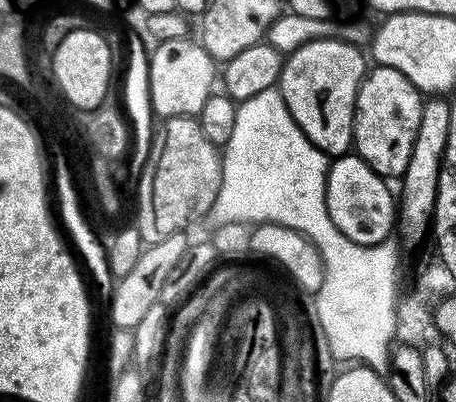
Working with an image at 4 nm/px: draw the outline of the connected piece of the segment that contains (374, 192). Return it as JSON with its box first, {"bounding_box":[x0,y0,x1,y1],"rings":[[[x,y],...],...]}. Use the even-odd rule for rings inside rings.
{"bounding_box":[327,154,391,246],"rings":[[[357,154],[338,157],[330,165],[327,173],[327,209],[329,218],[353,242],[368,246],[376,243],[377,236],[367,232],[367,220],[375,216],[375,208],[383,212],[391,204],[391,192],[387,189],[388,181],[378,176]]]}

